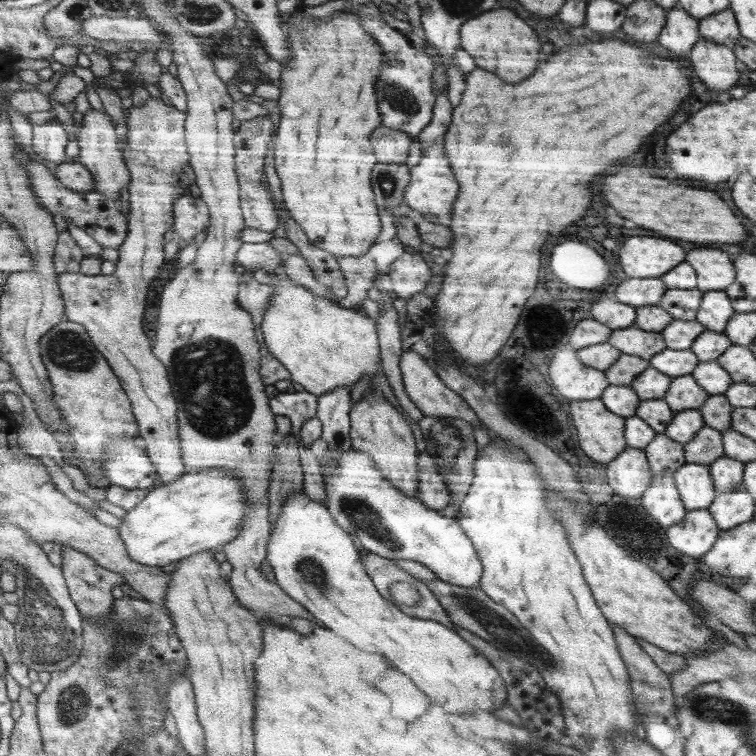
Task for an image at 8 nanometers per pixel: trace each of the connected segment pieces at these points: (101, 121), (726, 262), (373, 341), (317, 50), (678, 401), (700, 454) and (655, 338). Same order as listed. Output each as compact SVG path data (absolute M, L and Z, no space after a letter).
M94 108L84 114L82 129L78 138L81 145L80 162L88 166L98 182L98 192L109 195L119 202L120 198L129 196L130 182L133 175L125 154L121 150L121 134L118 131L118 122L107 111L99 111Z
M696 248L690 250L690 258L686 262L698 274L698 288L703 293L708 291L724 291L734 280L734 266L726 252L716 248Z
M281 270L269 271L269 274L272 276L269 285L273 288L273 304L266 309L262 332L270 354L289 370L291 381L298 382L305 391L319 397L344 385L352 388L363 376L369 375L372 380L377 372L382 372L380 340L377 338L378 330L373 320L316 295L309 287L295 283Z
M345 11L340 15L334 13L327 19L326 23L309 23L308 25L304 24L297 27L297 30L291 33L290 36L291 57L289 62L282 66L282 75L280 76L282 80L278 86L281 91L278 99L281 119L276 133L276 140L274 141L274 159L276 172L281 180L284 209L290 212L294 222L298 224L298 227L302 228L302 232L306 234L308 240L316 248L330 252L335 258L346 258L346 256L354 256L356 258L356 256L366 254L370 250L370 246L376 242L378 234L380 234L380 216L378 216L378 210L376 210L376 195L374 194L373 186L370 186L370 170L373 170L374 165L376 165L377 158L372 158L375 152L372 152L373 146L368 144L368 140L372 140L370 134L377 130L382 121L380 106L376 96L374 96L372 86L374 86L374 80L380 78L378 74L381 75L381 70L385 66L385 56L382 55L382 60L380 60L378 50L374 48L374 42L368 36L364 36L364 32L362 32L358 22L361 22L361 20L357 18L357 14Z
M690 374L674 378L664 399L674 412L680 412L702 408L709 396L709 391Z
M706 425L698 429L694 438L685 444L686 462L709 465L716 459L724 457L722 433Z
M634 326L624 330L614 330L608 337L608 342L612 346L618 346L618 350L622 350L624 354L632 354L644 359L652 358L654 354L666 348L658 332L644 332Z

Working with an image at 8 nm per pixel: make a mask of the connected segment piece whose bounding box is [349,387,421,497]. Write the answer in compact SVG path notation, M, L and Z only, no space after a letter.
M369 388L362 399L354 404L349 414L351 448L372 455L382 474L397 490L414 497L416 486L420 486L420 470L416 470L416 444L410 424L400 412L384 398L376 388Z

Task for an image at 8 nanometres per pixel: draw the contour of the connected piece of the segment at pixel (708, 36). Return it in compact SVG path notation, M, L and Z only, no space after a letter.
M729 8L718 15L701 19L699 33L702 39L730 48L742 38L736 16Z

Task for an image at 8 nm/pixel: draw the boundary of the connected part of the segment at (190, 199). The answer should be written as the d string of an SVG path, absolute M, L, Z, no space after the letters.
M186 194L184 198L178 198L174 208L174 230L179 239L190 241L196 234L202 232L208 226L208 210L202 210L202 200L200 197L194 197Z

